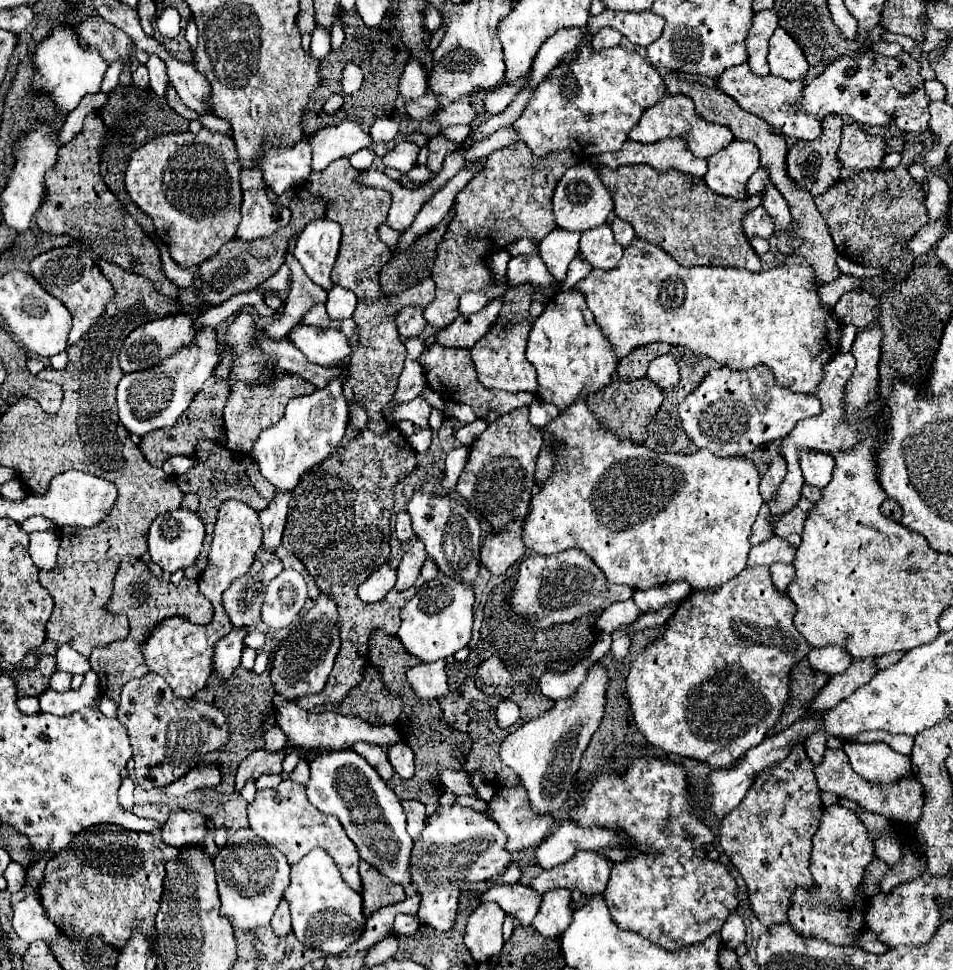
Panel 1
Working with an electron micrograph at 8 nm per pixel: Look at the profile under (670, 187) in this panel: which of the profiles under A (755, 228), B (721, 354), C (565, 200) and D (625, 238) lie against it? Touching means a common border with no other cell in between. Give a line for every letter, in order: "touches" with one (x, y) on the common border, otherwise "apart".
A: touches (742, 224)
B: touches (695, 265)
C: touches (606, 189)
D: touches (626, 221)

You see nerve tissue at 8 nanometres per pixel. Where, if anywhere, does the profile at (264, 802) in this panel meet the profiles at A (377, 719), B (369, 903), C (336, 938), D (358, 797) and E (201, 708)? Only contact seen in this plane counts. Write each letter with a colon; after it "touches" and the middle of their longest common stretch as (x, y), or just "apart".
A: apart
B: touches (360, 876)
C: touches (334, 863)
D: touches (336, 819)
E: apart

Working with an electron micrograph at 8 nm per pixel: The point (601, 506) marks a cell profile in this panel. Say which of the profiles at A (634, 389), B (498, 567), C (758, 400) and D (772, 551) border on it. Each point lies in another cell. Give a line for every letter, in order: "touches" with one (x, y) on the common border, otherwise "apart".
A: touches (608, 427)
B: touches (521, 538)
C: touches (720, 456)
D: touches (747, 557)

